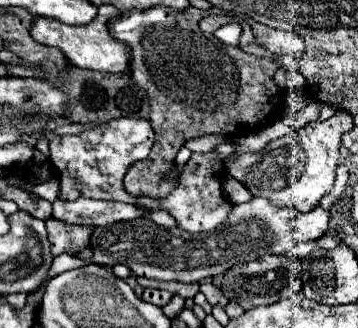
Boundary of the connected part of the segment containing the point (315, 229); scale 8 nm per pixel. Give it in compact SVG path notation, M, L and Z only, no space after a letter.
M252 198L250 202L232 206L228 220L214 232L190 234L182 228L162 228L148 218L122 220L96 228L92 236L92 262L100 266L124 264L134 276L174 282L202 282L224 274L240 262L250 262L264 254L286 254L298 242L314 242L326 234L330 214L320 206L306 214L290 208L274 208L268 200Z

